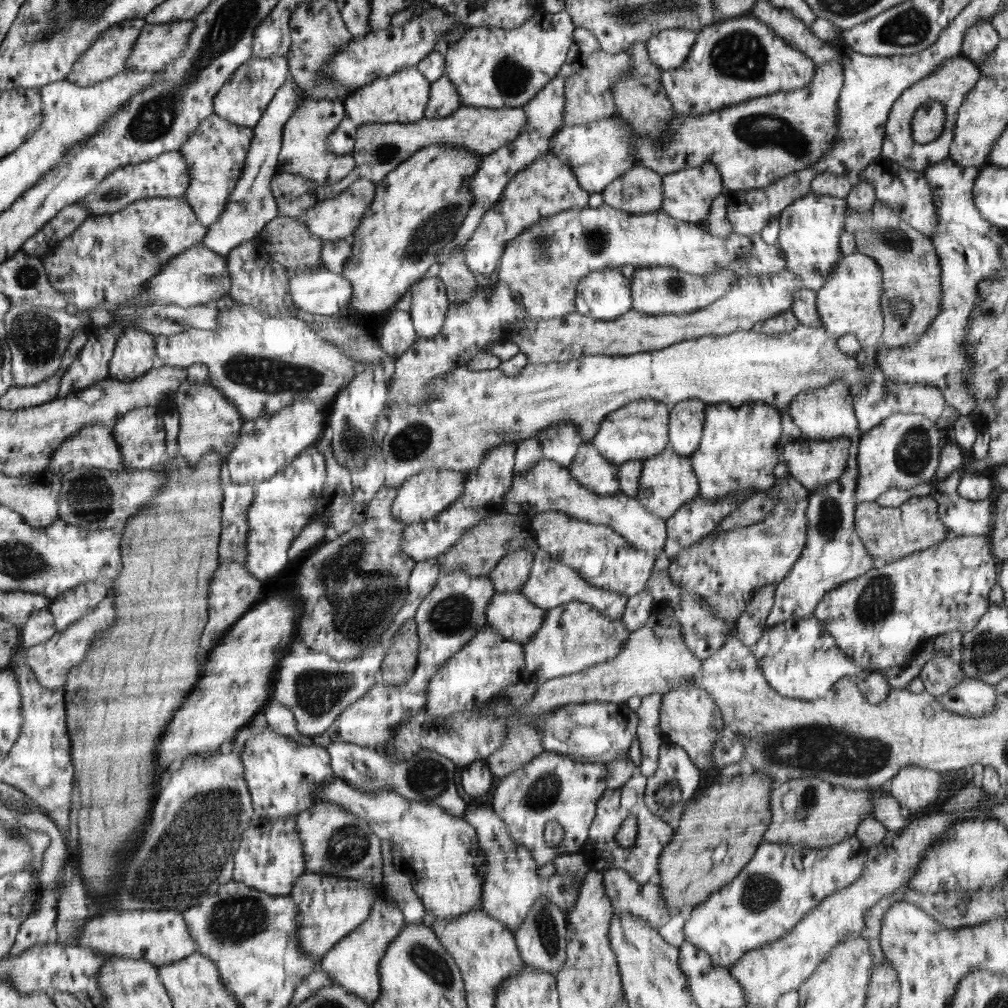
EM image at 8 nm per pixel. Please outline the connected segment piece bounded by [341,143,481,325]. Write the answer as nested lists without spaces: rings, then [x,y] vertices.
[[[439,143],[438,145],[424,146],[423,149],[412,154],[407,160],[397,165],[391,173],[377,184],[372,205],[360,222],[351,240],[351,255],[343,263],[341,274],[352,286],[352,300],[349,301],[347,316],[353,316],[353,322],[359,325],[370,318],[371,313],[381,313],[391,310],[395,302],[411,288],[417,280],[423,278],[425,270],[435,263],[435,254],[443,244],[447,244],[461,220],[468,215],[471,194],[469,182],[472,174],[480,164],[478,156],[463,147],[454,147]]]

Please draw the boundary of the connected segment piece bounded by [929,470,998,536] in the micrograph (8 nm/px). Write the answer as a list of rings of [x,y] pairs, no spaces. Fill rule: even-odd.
[[[953,471],[943,480],[933,480],[929,496],[937,503],[937,518],[948,528],[952,535],[988,536],[994,517],[996,487],[980,501],[969,501],[956,493],[961,472]]]

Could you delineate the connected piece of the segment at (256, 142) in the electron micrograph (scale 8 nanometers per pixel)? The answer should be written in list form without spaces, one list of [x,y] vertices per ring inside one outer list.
[[[290,73],[264,110],[262,118],[256,122],[255,126],[252,126],[253,137],[239,181],[233,186],[232,195],[224,207],[224,213],[216,222],[213,222],[213,225],[206,228],[205,235],[200,242],[201,246],[213,251],[213,254],[226,257],[241,242],[251,240],[254,237],[257,238],[263,226],[279,215],[277,203],[273,201],[269,184],[271,177],[277,172],[276,158],[280,151],[281,129],[296,108],[296,102],[298,102],[296,87],[296,82]]]

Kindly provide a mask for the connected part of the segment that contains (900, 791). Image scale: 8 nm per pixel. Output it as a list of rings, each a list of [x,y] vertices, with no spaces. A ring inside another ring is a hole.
[[[906,766],[900,768],[886,784],[888,794],[910,816],[924,815],[936,806],[939,798],[937,771]]]

